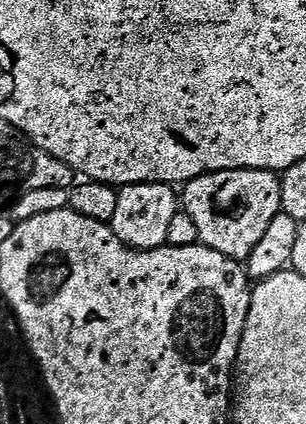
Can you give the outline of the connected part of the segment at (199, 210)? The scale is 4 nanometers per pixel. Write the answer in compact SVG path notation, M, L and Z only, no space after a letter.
M237 168L236 170L220 170L205 172L195 180L187 180L180 192L180 208L196 222L198 239L206 247L220 254L230 256L233 260L246 262L250 255L255 255L261 245L264 234L270 223L282 211L282 182L277 172L265 172L259 168Z

